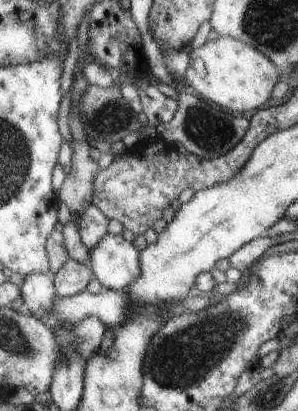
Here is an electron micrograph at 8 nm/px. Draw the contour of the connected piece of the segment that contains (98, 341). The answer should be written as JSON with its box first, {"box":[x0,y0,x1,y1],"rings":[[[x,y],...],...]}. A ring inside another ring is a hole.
{"box":[72,317,107,364],"rings":[[[87,317],[80,325],[72,329],[73,343],[77,347],[75,353],[81,353],[87,364],[93,353],[101,347],[107,333],[105,323],[95,317]]]}

